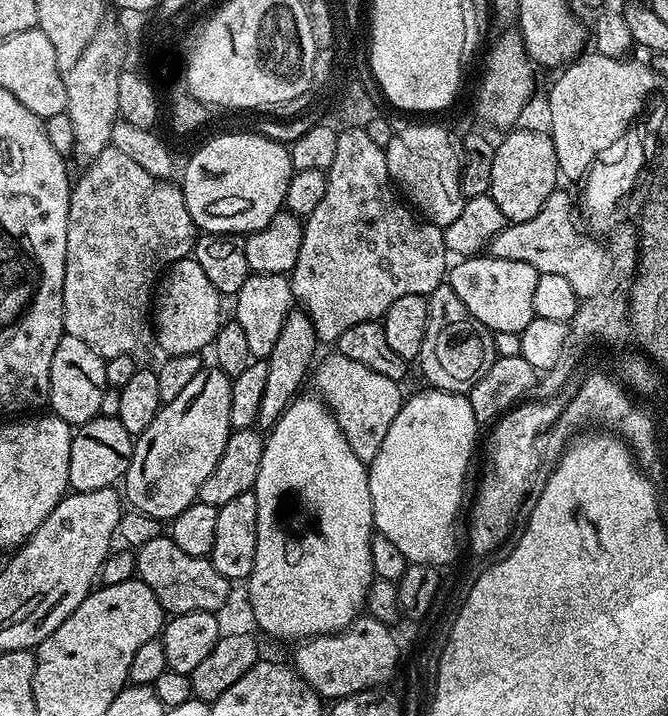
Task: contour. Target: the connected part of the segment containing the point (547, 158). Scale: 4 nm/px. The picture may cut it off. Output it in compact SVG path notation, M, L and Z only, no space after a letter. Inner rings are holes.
M517 127L505 136L508 137L501 144L495 145L490 195L494 202L498 202L498 210L502 210L505 221L516 224L534 218L542 210L547 196L558 188L556 180L560 176L560 167L554 154L551 135Z

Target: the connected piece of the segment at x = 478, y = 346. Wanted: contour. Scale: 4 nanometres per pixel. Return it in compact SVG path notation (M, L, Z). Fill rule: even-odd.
M446 282L439 284L428 296L428 319L426 334L420 343L418 365L424 371L425 378L432 383L429 385L441 392L471 392L496 360L493 333L482 326L482 322L478 322L466 306L462 306L458 294L454 294Z

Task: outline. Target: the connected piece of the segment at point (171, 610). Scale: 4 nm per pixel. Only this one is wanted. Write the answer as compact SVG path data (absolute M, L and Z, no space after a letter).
M161 534L135 549L136 576L154 590L154 598L163 606L165 613L181 616L187 612L217 612L226 601L230 582L214 570L211 559L191 556L186 550L174 546L171 535Z

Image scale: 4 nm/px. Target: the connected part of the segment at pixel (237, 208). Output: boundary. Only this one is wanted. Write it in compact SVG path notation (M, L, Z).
M256 130L251 132L224 132L221 136L212 136L188 161L184 164L184 184L182 183L182 191L184 201L186 202L186 210L190 214L193 224L201 233L223 232L225 234L251 234L262 230L262 226L266 226L270 222L270 218L274 218L284 208L284 199L286 198L286 190L290 186L290 178L294 171L290 162L290 154L288 153L289 145L280 143L270 139L270 137L262 136Z

